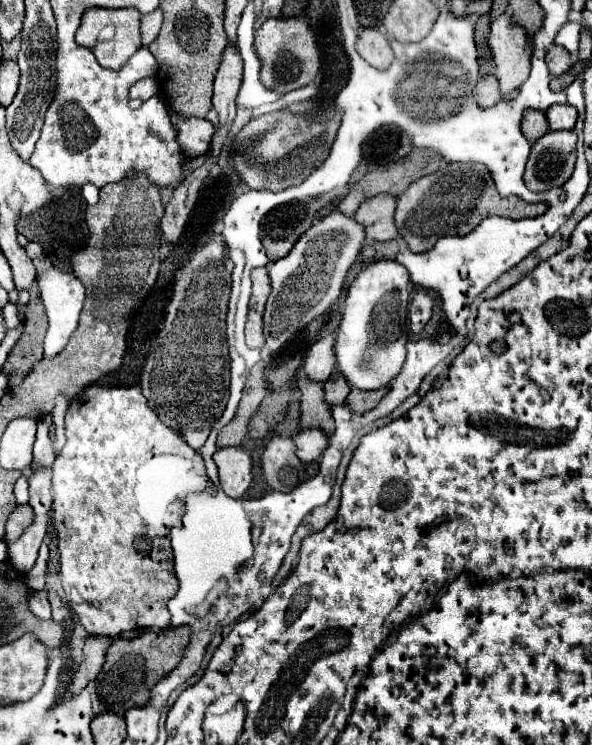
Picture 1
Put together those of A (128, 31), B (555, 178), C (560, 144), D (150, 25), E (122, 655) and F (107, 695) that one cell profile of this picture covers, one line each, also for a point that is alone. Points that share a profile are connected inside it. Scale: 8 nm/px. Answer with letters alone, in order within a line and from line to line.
A
B C
D
E F

